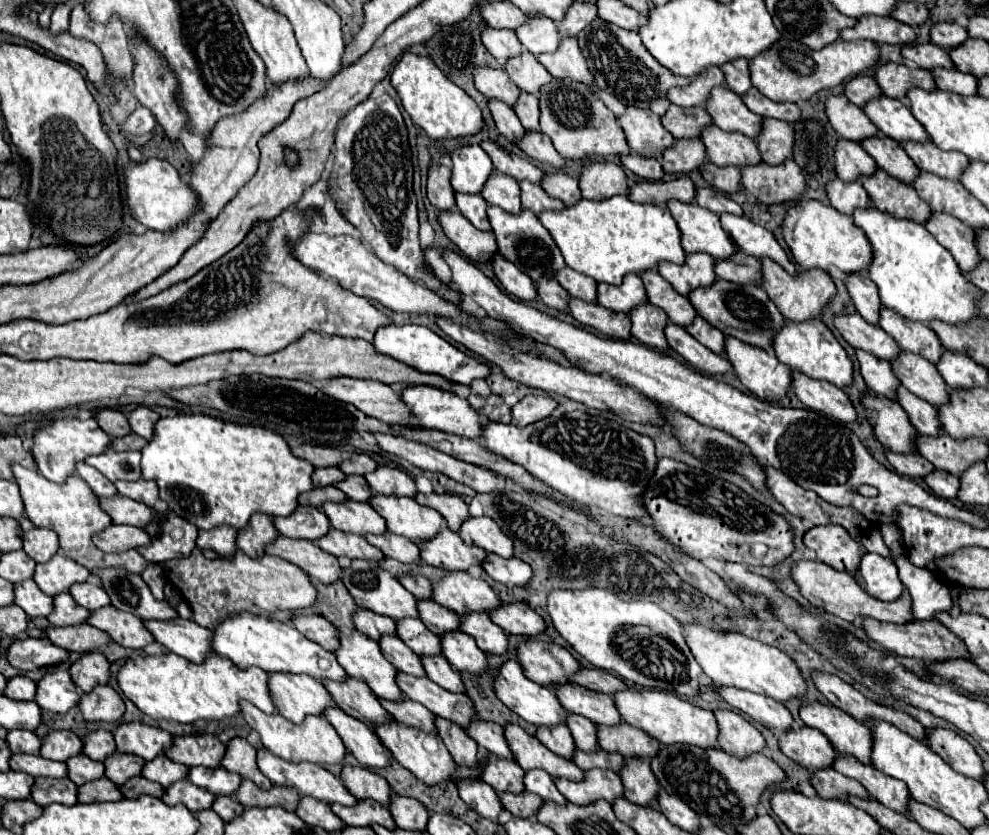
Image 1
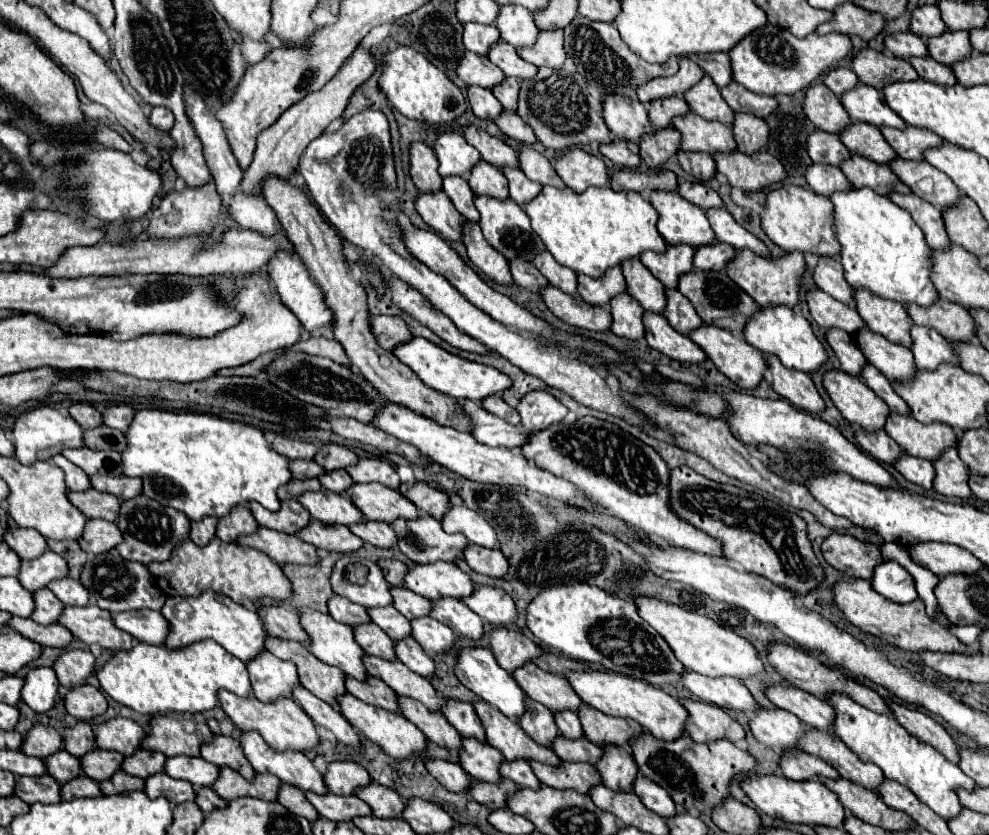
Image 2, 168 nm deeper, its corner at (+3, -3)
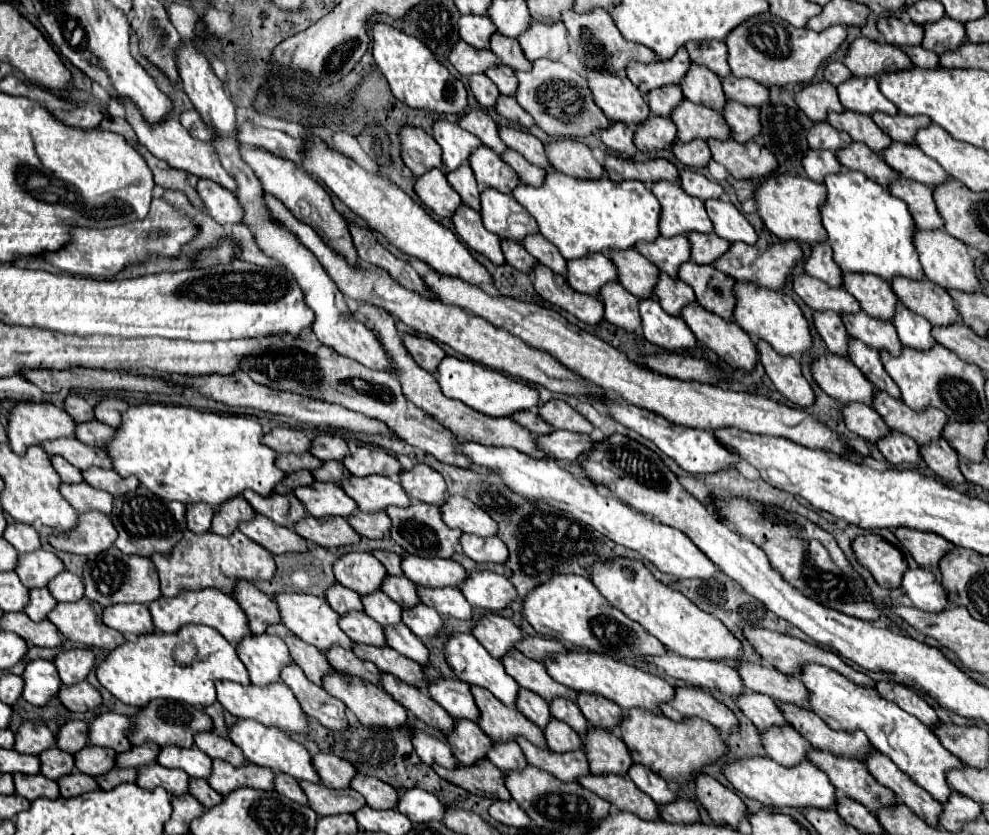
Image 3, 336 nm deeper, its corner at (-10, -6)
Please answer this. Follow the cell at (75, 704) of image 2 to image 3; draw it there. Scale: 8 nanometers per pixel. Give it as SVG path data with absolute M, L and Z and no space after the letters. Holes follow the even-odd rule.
M87 681L77 683L73 687L61 687L59 699L69 711L77 711L77 713L95 711L103 703L101 693L95 687L91 687Z

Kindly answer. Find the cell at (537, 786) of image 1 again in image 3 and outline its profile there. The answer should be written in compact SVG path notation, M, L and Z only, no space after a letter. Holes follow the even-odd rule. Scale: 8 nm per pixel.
M493 743L489 759L501 771L521 771L527 767L527 759L521 753L521 747L517 747L517 743Z

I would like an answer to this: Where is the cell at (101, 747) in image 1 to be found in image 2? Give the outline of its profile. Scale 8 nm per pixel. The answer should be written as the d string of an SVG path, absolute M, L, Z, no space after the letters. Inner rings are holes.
M78 722L76 726L70 726L62 732L62 746L76 758L84 756L88 750L96 746L94 732L88 722Z

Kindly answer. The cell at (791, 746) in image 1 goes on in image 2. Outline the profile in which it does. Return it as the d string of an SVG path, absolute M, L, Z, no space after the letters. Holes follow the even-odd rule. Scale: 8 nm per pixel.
M758 708L754 718L750 720L750 732L754 738L772 750L790 750L796 748L798 740L804 736L804 724L786 710L766 710Z

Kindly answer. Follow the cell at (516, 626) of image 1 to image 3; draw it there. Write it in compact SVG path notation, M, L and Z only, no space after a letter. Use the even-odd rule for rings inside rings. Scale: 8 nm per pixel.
M475 571L469 575L461 593L473 607L481 607L491 613L499 613L517 599L517 589L507 577L491 571Z

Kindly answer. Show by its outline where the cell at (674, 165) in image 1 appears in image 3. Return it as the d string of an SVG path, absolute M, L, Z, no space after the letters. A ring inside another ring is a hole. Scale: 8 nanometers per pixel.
M649 117L649 123L641 123L635 129L635 145L643 153L653 153L659 149L669 149L677 141L677 127L675 123L665 117Z

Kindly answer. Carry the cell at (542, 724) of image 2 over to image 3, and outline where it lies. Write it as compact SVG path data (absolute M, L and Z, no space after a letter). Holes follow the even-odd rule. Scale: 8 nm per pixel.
M519 689L519 699L517 699L517 709L535 725L539 725L541 729L547 727L547 723L553 719L551 711L549 711L549 703L545 699L541 699L537 693L533 691L525 691Z

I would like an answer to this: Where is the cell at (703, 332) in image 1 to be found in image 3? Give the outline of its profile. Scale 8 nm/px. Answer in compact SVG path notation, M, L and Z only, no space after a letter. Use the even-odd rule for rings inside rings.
M661 273L661 279L655 287L655 295L659 299L659 305L669 315L675 315L675 317L681 315L681 307L687 307L687 305L695 303L693 289L679 279L667 279L665 273Z

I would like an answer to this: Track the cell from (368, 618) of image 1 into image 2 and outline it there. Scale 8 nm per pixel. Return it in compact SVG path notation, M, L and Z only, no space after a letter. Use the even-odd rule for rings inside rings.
M334 594L332 600L328 600L328 612L334 620L348 624L348 626L356 626L356 624L364 624L370 622L370 616L366 614L366 608L360 604L350 602L348 598Z

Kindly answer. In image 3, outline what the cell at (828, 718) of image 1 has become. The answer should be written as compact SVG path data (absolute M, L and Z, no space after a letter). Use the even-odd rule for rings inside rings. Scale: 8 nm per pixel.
M741 663L739 675L747 689L763 695L771 695L777 703L793 703L797 707L809 709L811 693L803 681L795 675L783 675L781 671L755 663Z

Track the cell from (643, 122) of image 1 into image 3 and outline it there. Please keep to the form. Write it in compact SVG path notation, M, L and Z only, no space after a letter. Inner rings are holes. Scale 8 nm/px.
M589 71L587 79L595 103L603 109L609 121L637 127L649 119L651 109L645 103L645 97L629 79L625 79L625 75Z

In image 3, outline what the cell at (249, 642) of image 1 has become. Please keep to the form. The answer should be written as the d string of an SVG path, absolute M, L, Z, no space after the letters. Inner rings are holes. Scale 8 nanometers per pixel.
M201 589L193 593L185 591L177 597L161 597L149 605L149 611L153 611L155 627L163 633L177 633L185 625L207 625L217 629L233 645L239 645L245 637L253 637L249 629L249 619L245 617L241 605L231 595L217 589Z

